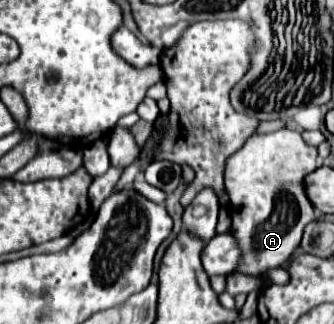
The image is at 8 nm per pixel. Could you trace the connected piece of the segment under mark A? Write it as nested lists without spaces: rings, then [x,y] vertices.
[[[280,129],[254,135],[238,153],[226,159],[226,191],[230,195],[232,233],[242,249],[238,273],[264,275],[268,269],[282,267],[298,249],[304,227],[314,221],[314,207],[304,193],[304,177],[316,169],[316,147],[308,145],[298,131]]]

